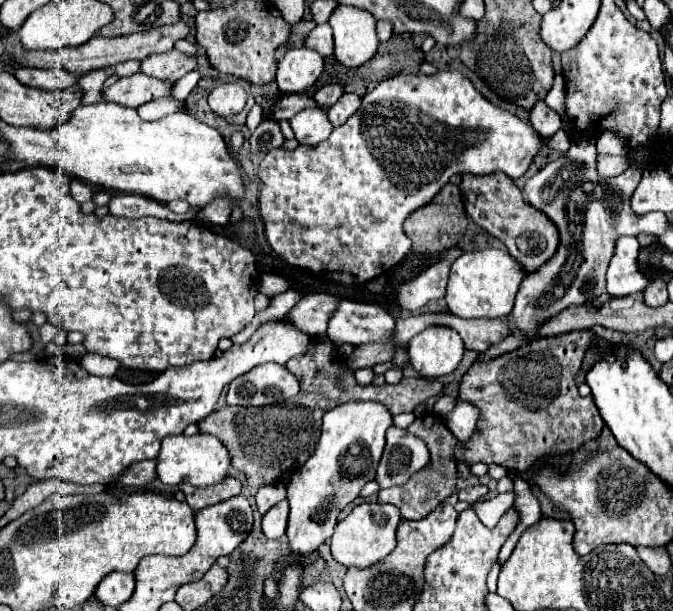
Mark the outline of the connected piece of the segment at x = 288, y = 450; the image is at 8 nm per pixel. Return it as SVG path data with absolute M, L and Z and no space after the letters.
M320 339L308 355L290 359L286 363L288 371L294 373L300 381L300 393L284 403L266 405L266 407L224 407L214 411L200 421L200 431L216 435L224 447L228 447L232 465L242 471L248 479L250 495L268 483L286 483L312 455L320 439L322 417L328 409L334 409L346 401L380 401L388 407L390 413L410 413L420 401L430 399L442 391L442 383L436 379L424 377L402 377L396 385L368 385L360 387L348 371L342 359L334 359L334 345Z

